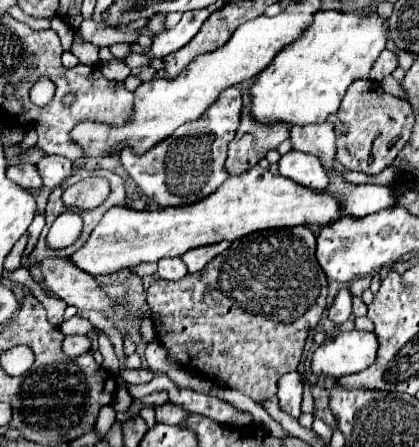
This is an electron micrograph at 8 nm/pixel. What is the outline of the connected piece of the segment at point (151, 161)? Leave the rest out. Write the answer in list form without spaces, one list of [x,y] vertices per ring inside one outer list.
[[[233,86],[219,96],[219,100],[203,114],[203,118],[177,128],[173,138],[159,142],[147,154],[137,156],[131,150],[123,150],[119,156],[121,164],[137,182],[137,186],[147,194],[147,198],[157,206],[167,208],[195,204],[213,194],[229,178],[223,164],[227,158],[227,146],[235,138],[241,120],[241,108],[241,90]]]

